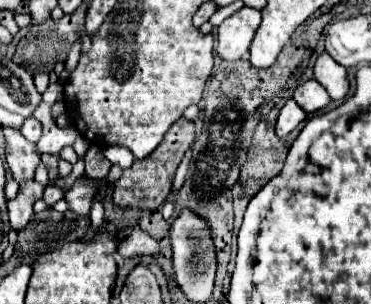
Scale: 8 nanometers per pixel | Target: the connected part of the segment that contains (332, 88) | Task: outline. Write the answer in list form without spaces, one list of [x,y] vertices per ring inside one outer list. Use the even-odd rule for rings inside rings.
[[[325,51],[317,57],[315,79],[327,89],[333,101],[341,101],[349,93],[347,69],[343,69],[341,65],[335,65],[335,61],[331,61],[331,57],[327,57]]]

